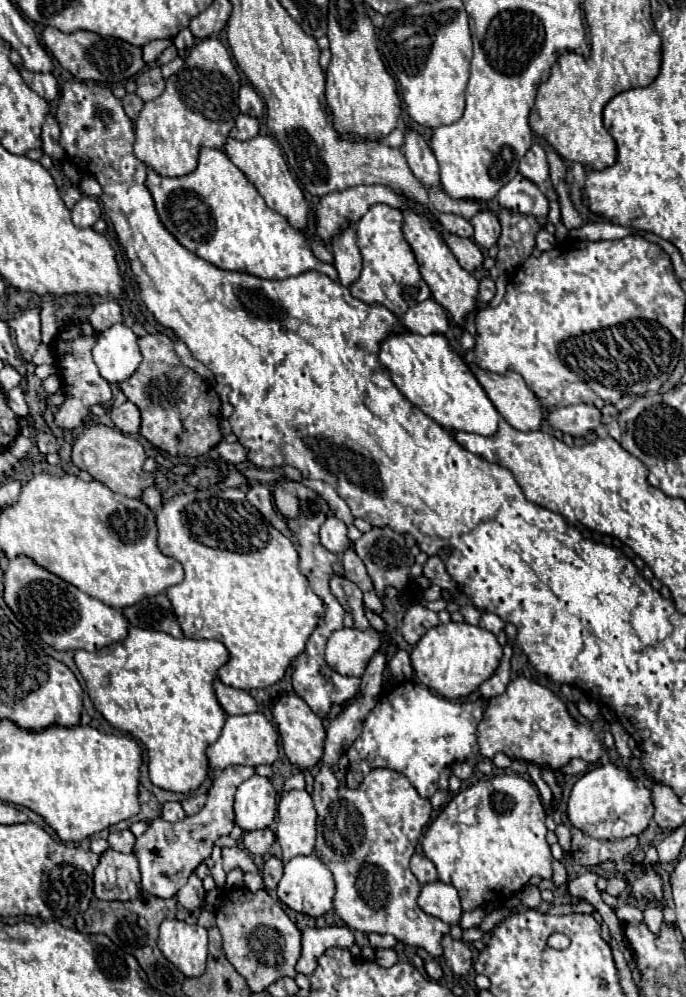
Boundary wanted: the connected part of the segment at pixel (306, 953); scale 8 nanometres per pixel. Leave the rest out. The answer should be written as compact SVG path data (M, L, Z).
M339 926L307 928L307 930L303 930L303 950L301 950L301 958L295 966L295 970L305 976L311 976L319 956L327 948L335 948L335 946L351 948L353 944L355 944L355 936L349 928L339 928Z

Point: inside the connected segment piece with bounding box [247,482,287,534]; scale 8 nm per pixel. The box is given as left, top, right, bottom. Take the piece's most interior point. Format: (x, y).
(259, 496)

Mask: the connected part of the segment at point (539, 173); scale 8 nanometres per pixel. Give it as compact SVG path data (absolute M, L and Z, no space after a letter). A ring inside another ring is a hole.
M535 142L527 150L523 160L519 162L519 174L537 186L541 186L545 180L549 180L549 164L547 164L547 156L545 156L545 150L541 148L541 144Z

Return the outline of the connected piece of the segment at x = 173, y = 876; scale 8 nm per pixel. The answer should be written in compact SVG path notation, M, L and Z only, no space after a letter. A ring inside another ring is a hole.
M229 766L213 780L213 788L209 790L207 804L193 816L187 816L179 822L165 822L163 818L157 818L149 824L147 832L137 838L133 854L139 860L141 868L141 884L143 888L159 898L173 898L179 888L187 882L187 878L193 874L193 870L211 856L213 842L219 836L227 836L235 824L235 792L241 782L251 778L255 774L253 766Z

